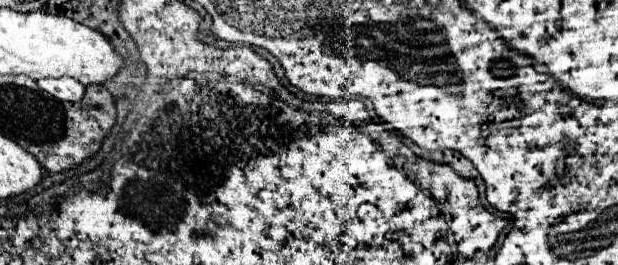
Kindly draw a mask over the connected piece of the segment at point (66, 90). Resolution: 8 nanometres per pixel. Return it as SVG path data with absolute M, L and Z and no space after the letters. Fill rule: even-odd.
M60 77L60 79L40 79L38 87L52 97L60 101L80 101L84 95L84 85L74 81L72 77Z

